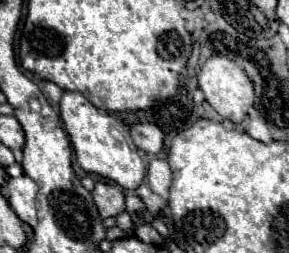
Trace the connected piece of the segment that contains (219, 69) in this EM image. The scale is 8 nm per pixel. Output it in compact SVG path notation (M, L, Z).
M214 55L210 57L200 73L198 87L206 101L224 117L240 123L254 103L254 87L242 67L234 61Z

